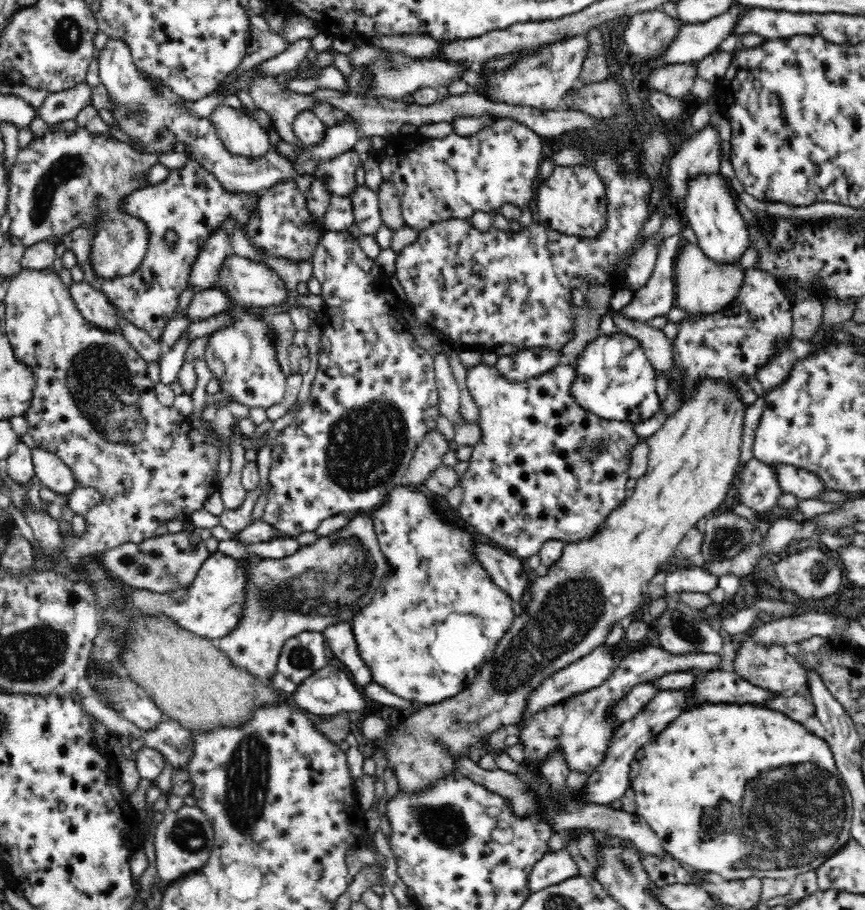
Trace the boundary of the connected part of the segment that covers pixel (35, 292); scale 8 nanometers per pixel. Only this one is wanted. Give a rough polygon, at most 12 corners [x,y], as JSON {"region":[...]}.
{"region":[[53,269],[3,300],[27,433],[96,489],[70,565],[221,487],[124,336]]}

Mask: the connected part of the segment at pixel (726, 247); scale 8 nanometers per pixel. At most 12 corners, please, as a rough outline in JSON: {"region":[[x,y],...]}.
{"region":[[720,174],[688,184],[684,216],[712,263],[738,263],[748,227]]}

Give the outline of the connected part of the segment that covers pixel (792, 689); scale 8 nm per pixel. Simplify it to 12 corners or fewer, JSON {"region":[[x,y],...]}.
{"region":[[750,630],[726,634],[740,644],[733,670],[780,694],[808,694],[806,669],[782,642]]}

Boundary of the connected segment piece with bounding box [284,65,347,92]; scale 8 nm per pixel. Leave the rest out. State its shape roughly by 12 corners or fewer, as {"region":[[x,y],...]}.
{"region":[[339,65],[326,66],[312,78],[286,81],[296,92],[322,88],[347,92]]}

